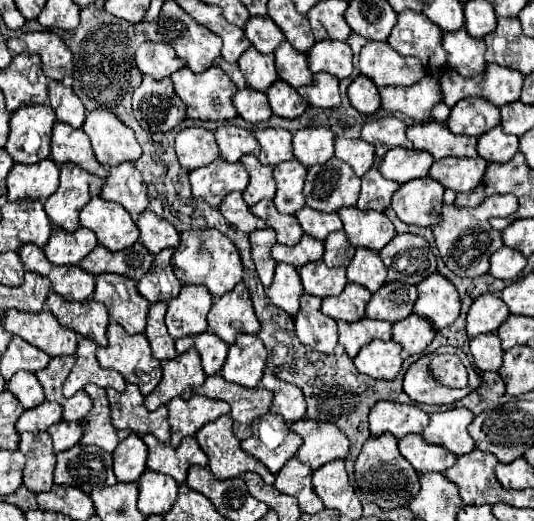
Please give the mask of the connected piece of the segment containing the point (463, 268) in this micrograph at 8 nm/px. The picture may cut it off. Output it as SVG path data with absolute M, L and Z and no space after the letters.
M491 195L475 209L457 209L457 205L443 205L439 221L431 225L437 249L445 265L459 277L479 277L489 271L489 257L499 247L503 247L501 231L489 225L491 217L507 217L517 209L513 195Z

